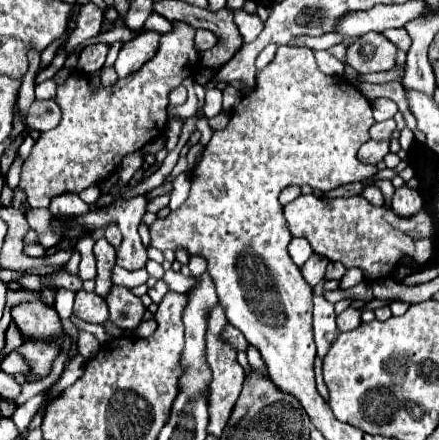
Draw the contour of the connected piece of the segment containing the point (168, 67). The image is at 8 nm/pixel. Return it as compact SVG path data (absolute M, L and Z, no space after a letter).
M172 21L172 29L160 37L160 45L154 59L146 61L136 73L124 79L118 79L116 85L102 87L100 91L92 93L88 87L88 79L84 79L84 75L74 75L58 87L56 103L62 109L62 121L54 129L40 135L40 139L32 147L32 153L24 161L22 173L20 173L20 187L28 193L30 207L48 207L50 199L56 195L62 195L68 191L80 193L86 187L94 185L98 179L102 177L106 179L110 173L118 169L122 157L126 157L128 153L140 151L148 141L164 133L166 121L168 121L168 113L166 113L168 93L174 87L178 87L186 77L194 75L194 69L198 67L200 55L194 45L194 35L196 35L196 29L190 27L188 23Z

